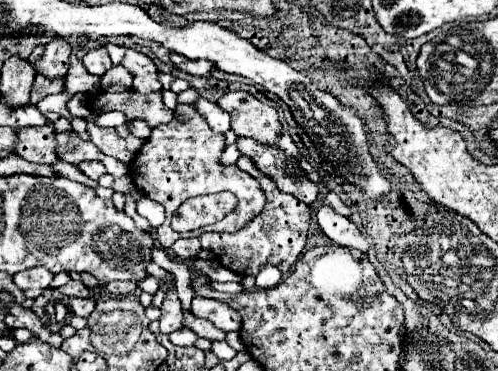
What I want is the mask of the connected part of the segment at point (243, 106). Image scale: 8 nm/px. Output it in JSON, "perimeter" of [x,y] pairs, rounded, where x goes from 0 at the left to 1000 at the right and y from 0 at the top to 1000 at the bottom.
{"perimeter":[[[490,243],[454,248],[454,253],[438,270],[438,286],[450,291],[450,296],[466,313],[466,350],[474,356],[474,367],[498,367],[498,372],[510,372],[510,377],[518,377],[518,383],[526,383],[526,388],[542,388],[542,394],[550,388],[550,394],[558,394],[562,404],[570,404],[570,415],[582,415],[586,426],[594,426],[594,431],[598,431],[598,447],[602,447],[608,461],[633,461],[612,429],[600,423],[600,402],[594,399],[586,367],[582,367],[582,361],[570,350],[570,340],[562,334],[554,291],[526,280],[518,264],[510,264],[502,248],[490,248]]]}

